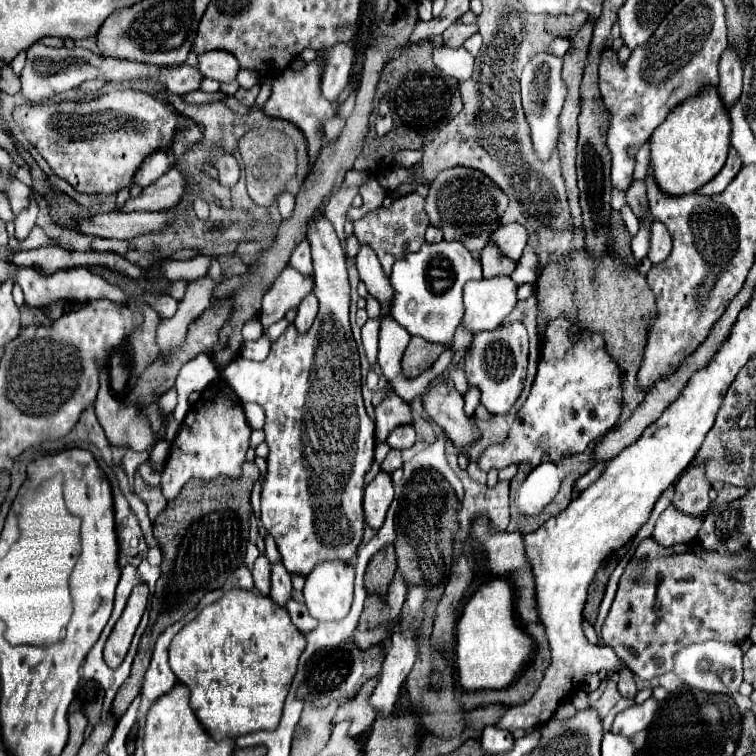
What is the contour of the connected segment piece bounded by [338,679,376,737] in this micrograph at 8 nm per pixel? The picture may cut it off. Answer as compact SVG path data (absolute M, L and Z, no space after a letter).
M376 679L366 681L360 687L360 691L352 697L352 701L342 705L338 711L340 717L346 717L350 721L350 727L348 727L350 737L358 737L360 733L364 733L376 719L376 711L368 705L368 697L370 697L374 685L376 685Z

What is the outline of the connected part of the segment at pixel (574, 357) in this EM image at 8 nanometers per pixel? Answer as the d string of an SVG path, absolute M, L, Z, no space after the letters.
M556 319L546 327L546 341L530 397L518 411L520 415L508 439L502 445L488 447L478 459L478 467L488 473L492 467L502 469L522 461L540 465L542 459L558 461L562 455L582 453L590 441L614 427L620 417L620 397L620 369L604 353L602 337L584 335L572 343L570 321Z

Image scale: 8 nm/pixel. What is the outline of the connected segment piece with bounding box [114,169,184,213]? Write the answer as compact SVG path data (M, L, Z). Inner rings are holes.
M170 169L158 181L144 187L138 197L130 197L124 205L114 205L114 211L132 213L132 211L162 211L174 207L184 193L184 177L180 171Z

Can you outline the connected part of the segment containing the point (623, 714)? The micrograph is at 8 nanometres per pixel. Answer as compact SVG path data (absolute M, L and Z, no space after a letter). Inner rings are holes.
M648 697L642 705L632 705L632 707L620 711L616 715L610 731L616 735L624 735L624 737L632 739L638 731L642 731L650 725L656 709L658 709L658 703L652 697Z

